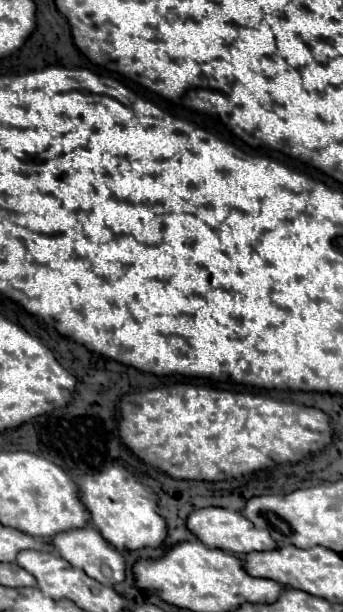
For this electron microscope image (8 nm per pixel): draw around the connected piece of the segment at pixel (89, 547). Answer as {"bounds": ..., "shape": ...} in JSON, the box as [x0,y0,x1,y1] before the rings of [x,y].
{"bounds":[52,527,126,585],"shape":[[[84,527],[84,529],[74,529],[74,531],[64,531],[58,533],[52,539],[56,551],[74,567],[84,569],[92,579],[96,579],[102,585],[116,585],[126,579],[126,559],[120,551],[116,551],[94,527]]]}

